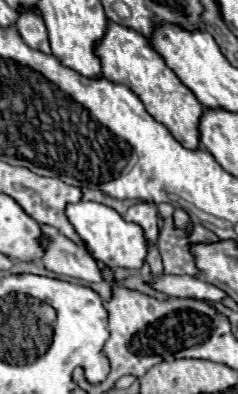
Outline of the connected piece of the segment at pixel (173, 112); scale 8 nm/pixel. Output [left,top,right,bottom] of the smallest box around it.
[95,20,203,148]

